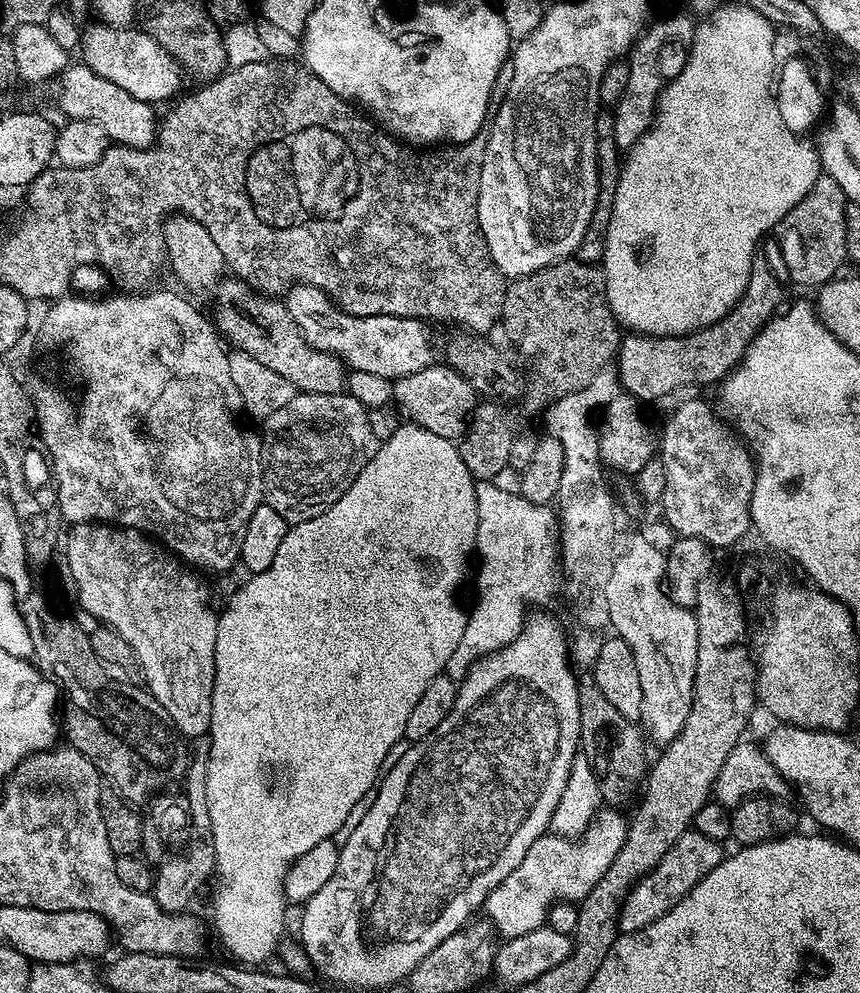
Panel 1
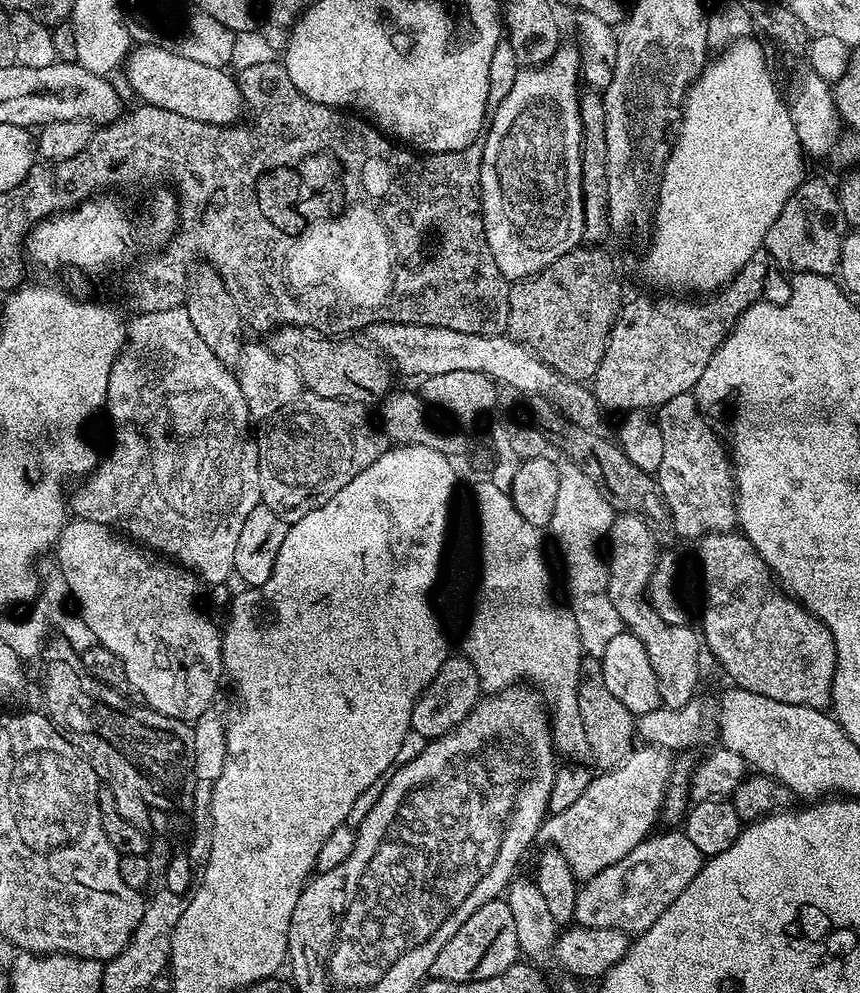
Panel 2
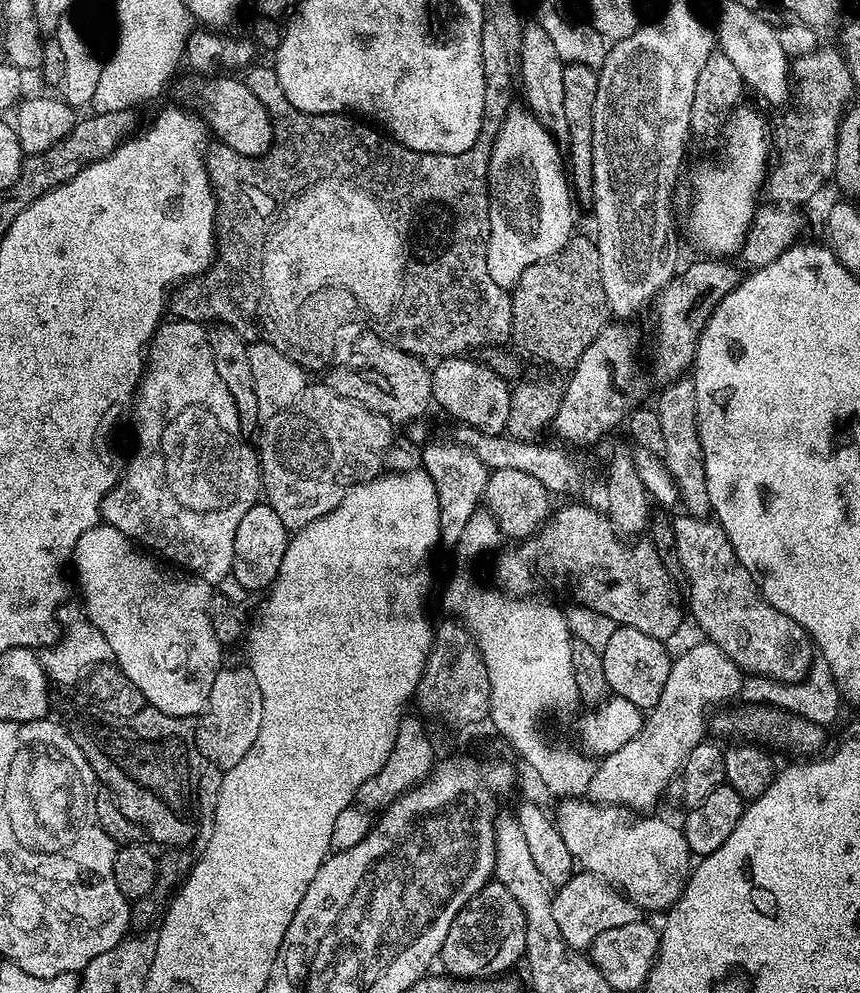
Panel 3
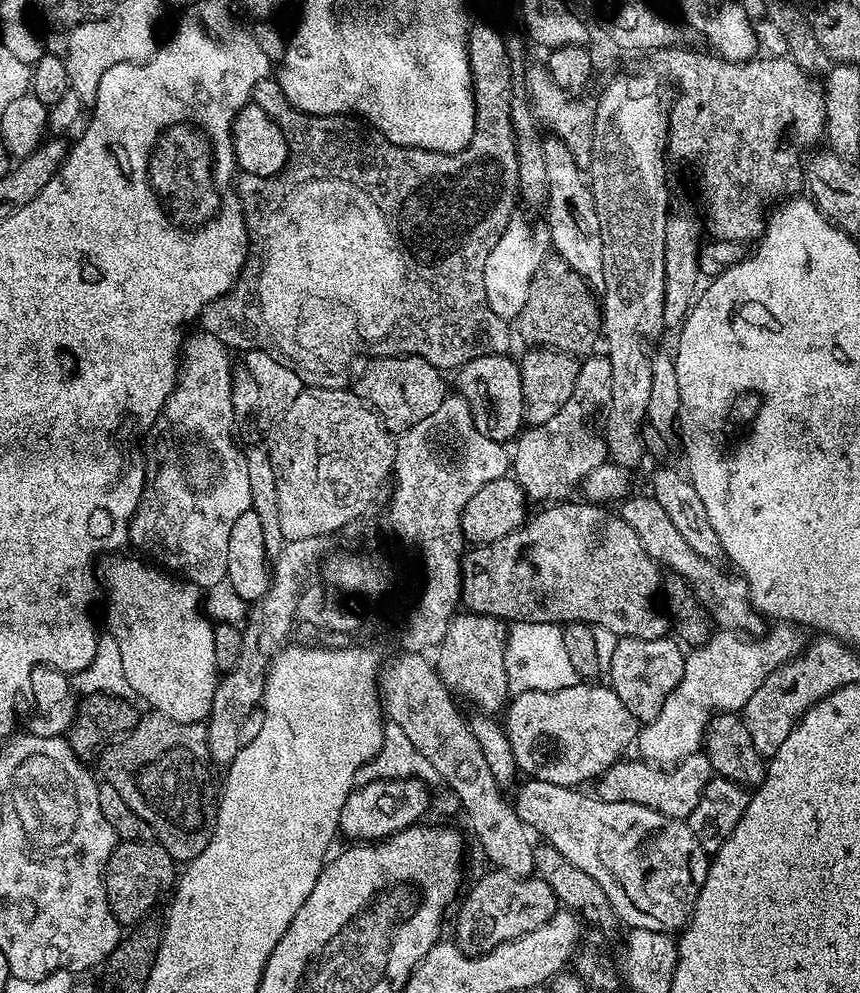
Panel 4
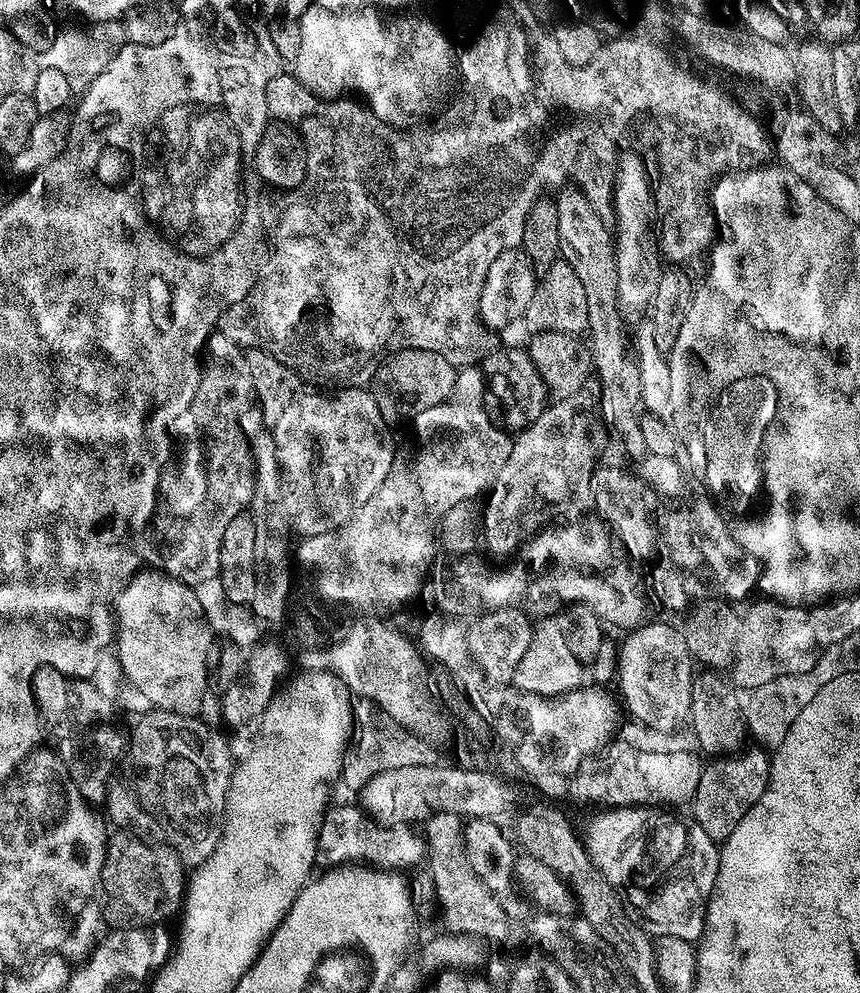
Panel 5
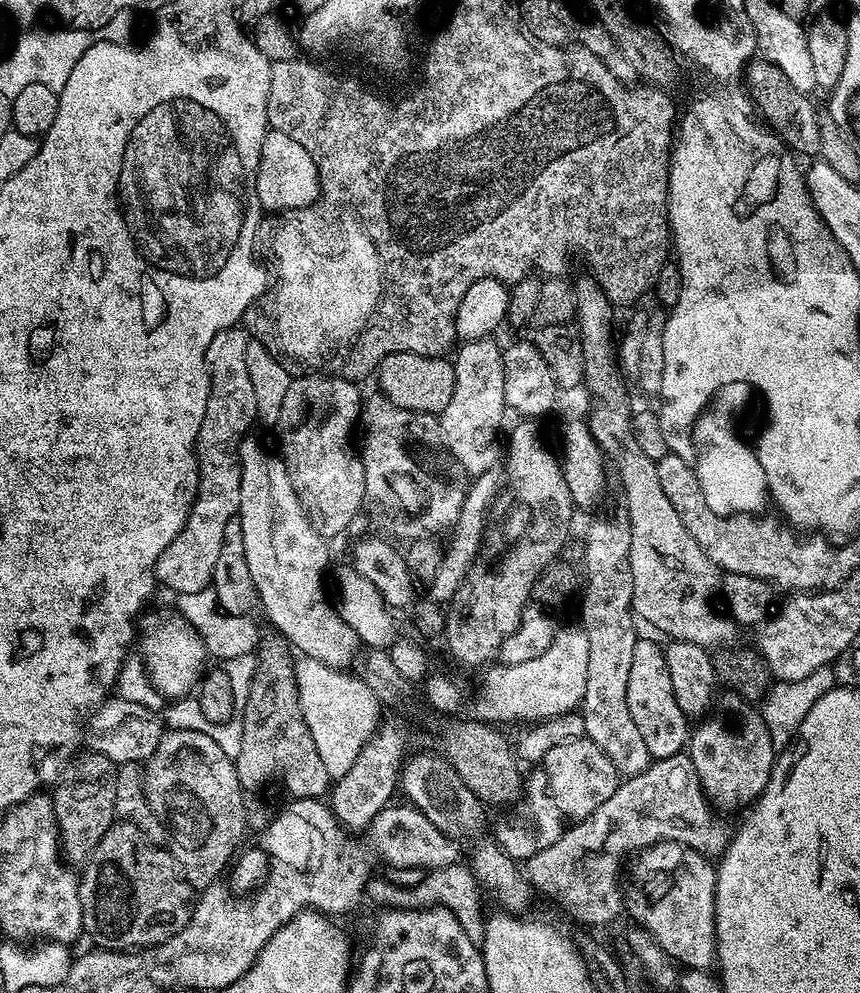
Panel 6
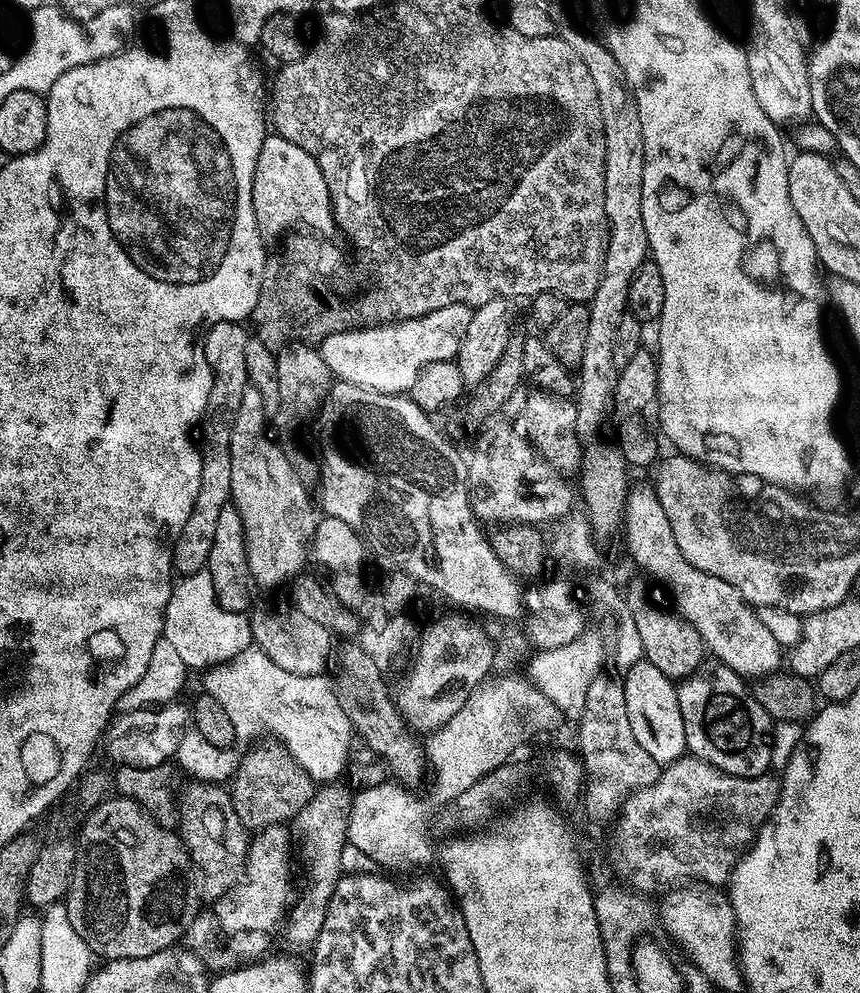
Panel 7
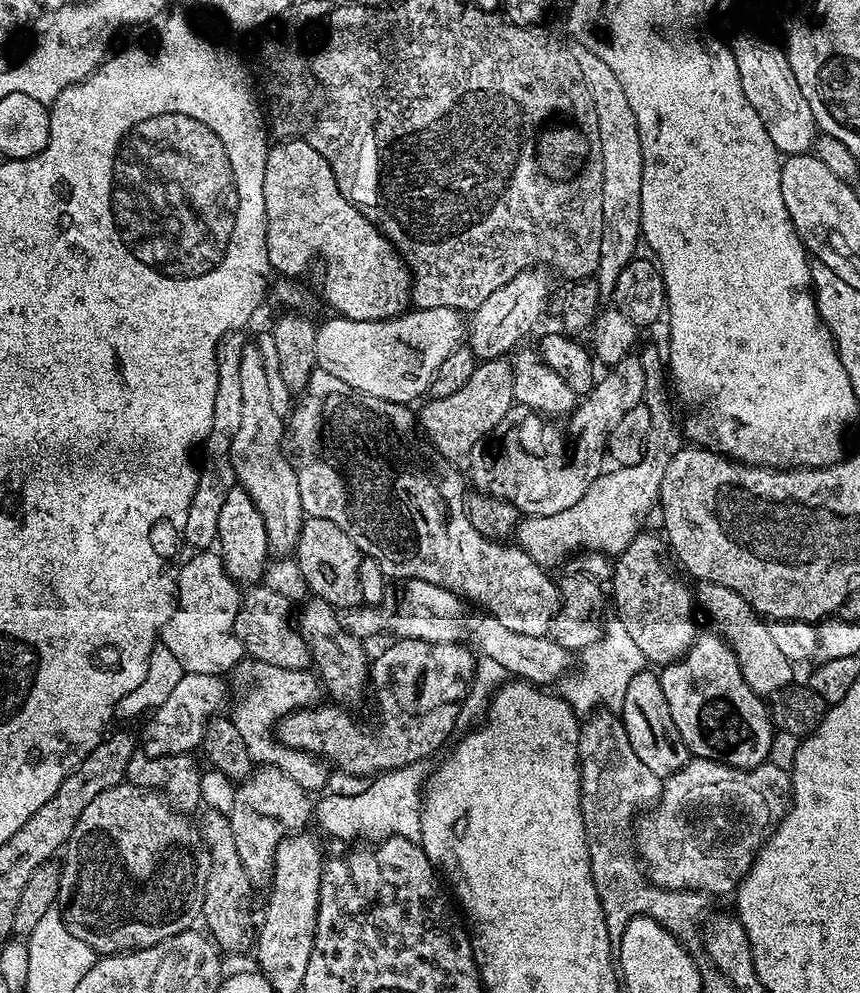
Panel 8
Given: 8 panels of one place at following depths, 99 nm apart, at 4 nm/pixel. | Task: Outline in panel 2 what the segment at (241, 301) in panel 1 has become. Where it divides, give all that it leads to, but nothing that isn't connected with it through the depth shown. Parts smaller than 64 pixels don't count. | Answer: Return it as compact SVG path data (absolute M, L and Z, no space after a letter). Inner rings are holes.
M281 326L267 337L266 347L278 354L278 358L288 360L298 370L300 381L305 389L322 398L351 400L354 404L365 406L379 405L380 401L393 391L392 376L394 368L385 357L367 343L359 344L356 338L330 341L327 335L317 334L307 328ZM272 336L272 337L271 337ZM368 347L368 348L367 348Z

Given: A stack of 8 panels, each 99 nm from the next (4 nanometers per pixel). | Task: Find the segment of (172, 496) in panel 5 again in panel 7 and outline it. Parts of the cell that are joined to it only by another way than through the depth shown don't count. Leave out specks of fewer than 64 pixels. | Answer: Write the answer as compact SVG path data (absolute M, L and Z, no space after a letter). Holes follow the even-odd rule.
M223 320L213 324L202 336L206 362L212 371L212 385L202 421L202 429L204 428L202 482L198 486L194 510L190 510L190 518L186 518L186 526L182 526L182 534L172 546L172 566L180 576L189 576L207 569L210 546L214 546L218 517L232 499L230 434L232 423L238 414L238 406L242 406L242 394L246 394L250 387L246 374L246 342L249 339L249 329L238 320Z

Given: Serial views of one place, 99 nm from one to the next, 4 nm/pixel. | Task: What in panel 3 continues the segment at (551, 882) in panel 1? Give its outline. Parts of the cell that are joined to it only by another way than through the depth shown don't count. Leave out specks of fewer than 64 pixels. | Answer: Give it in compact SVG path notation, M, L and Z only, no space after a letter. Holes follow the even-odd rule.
M703 643L686 649L680 657L677 655L673 659L666 686L662 686L662 698L658 698L656 705L645 715L642 730L634 734L626 746L597 763L586 793L593 804L615 804L630 808L636 814L655 809L652 807L666 796L690 750L705 743L704 731L707 733L710 728L712 704L724 706L741 695L745 677L740 667L717 644Z

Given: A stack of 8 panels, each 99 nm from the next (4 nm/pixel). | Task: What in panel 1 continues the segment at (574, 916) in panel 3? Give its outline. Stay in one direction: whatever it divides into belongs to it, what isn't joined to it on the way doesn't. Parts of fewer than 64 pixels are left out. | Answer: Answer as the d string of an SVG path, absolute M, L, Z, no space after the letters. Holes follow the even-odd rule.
M695 830L684 832L682 838L678 838L678 842L674 842L671 850L664 855L662 862L658 862L658 866L651 868L628 891L628 897L620 908L619 931L642 930L662 918L662 914L670 911L689 890L702 882L702 878L706 878L706 874L710 874L710 870L714 870L714 866L720 864L726 855L725 849L720 848L723 848L721 841L706 838L706 834Z

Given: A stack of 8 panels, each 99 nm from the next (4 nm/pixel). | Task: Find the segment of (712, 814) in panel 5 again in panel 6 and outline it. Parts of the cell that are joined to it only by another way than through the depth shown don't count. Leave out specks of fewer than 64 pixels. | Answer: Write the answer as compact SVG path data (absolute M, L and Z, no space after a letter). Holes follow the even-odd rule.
M724 690L713 703L710 711L691 729L686 745L686 755L692 759L694 770L704 788L704 794L717 809L732 812L735 808L751 805L764 792L768 779L772 776L772 766L776 763L778 752L772 748L770 734L759 711L738 693Z

